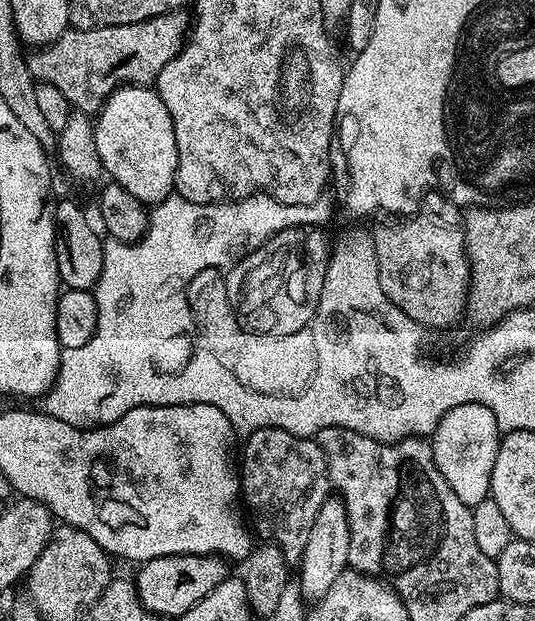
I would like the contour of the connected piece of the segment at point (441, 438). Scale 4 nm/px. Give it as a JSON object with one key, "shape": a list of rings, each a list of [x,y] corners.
{"shape":[[[461,404],[445,412],[434,434],[430,435],[435,466],[441,476],[445,476],[445,484],[457,492],[457,500],[461,500],[461,504],[473,508],[490,495],[493,460],[497,460],[500,437],[495,414],[481,404]]]}

